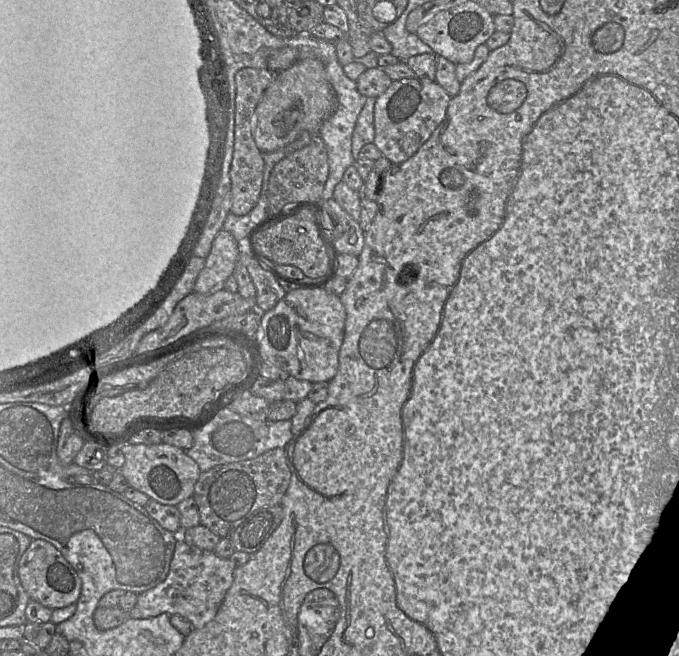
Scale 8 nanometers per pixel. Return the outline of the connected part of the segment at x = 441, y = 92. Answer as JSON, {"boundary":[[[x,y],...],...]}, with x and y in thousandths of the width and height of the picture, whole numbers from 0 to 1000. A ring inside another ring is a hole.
{"boundary":[[[607,119],[577,123],[571,136],[555,148],[551,171],[551,220],[577,250],[591,250],[605,241],[633,210],[654,183],[664,148],[642,123]]]}

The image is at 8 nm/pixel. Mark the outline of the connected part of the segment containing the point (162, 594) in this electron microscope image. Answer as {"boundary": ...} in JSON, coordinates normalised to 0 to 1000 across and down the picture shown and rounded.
{"boundary":[[[265,822],[259,826],[246,880],[228,895],[203,905],[199,924],[187,934],[189,942],[216,944],[239,934],[261,936],[275,944],[286,959],[295,959],[317,941],[333,902],[343,889],[346,866],[348,863],[337,851],[325,851],[315,840],[295,837],[271,822]]]}

